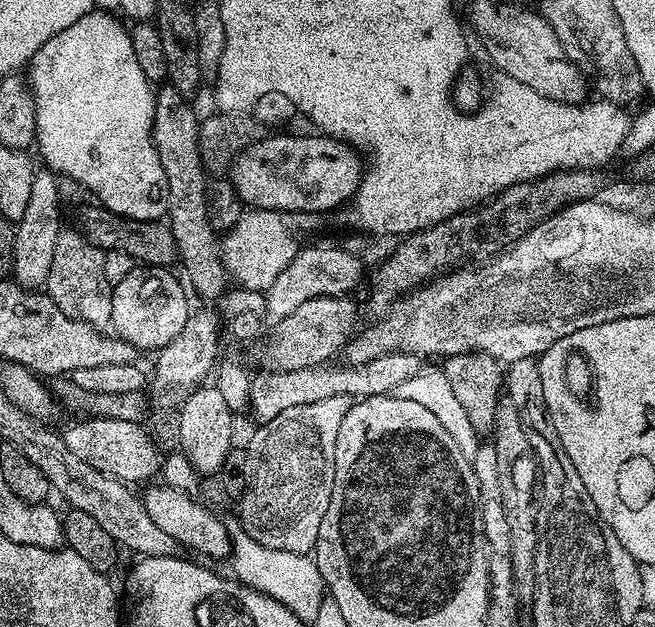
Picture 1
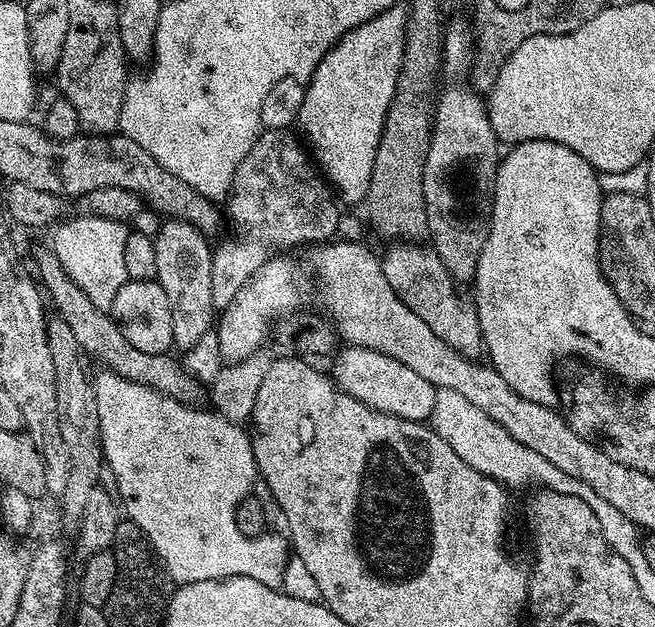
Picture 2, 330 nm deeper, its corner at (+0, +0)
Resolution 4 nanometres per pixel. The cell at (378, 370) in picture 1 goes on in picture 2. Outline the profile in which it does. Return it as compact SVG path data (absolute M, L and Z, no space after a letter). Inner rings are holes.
M44 246L37 250L36 268L40 271L39 279L42 281L43 291L50 301L51 307L52 304L56 307L55 315L60 316L62 322L66 322L66 326L70 326L75 340L78 341L78 346L88 355L89 361L96 363L97 360L101 369L118 374L138 386L158 390L189 406L199 405L203 396L205 399L205 385L185 372L177 361L175 364L171 360L173 358L171 355L142 354L142 350L137 350L130 342L126 342L126 334L122 334L116 321L105 309L94 306L94 302L90 302L90 298L86 298L82 289L66 274L64 267L52 253L51 247ZM42 279L44 279L44 284Z

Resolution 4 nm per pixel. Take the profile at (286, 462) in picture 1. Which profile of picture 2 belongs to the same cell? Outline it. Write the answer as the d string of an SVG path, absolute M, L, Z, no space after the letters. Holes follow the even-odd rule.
M344 346L335 353L332 362L330 375L336 387L350 394L350 398L358 398L358 402L370 406L375 412L417 422L427 421L431 417L437 389L426 382L426 378L410 370L410 366L402 366L398 358L390 358L378 350Z

